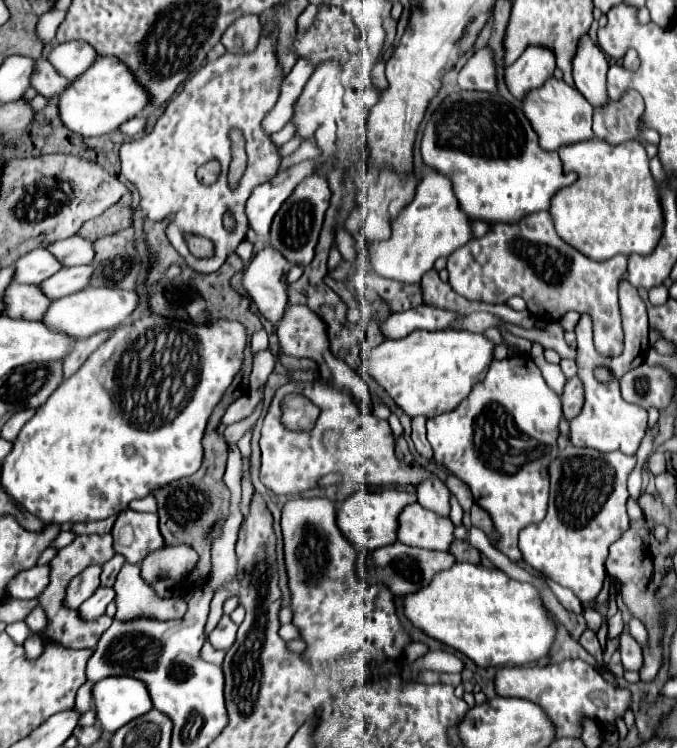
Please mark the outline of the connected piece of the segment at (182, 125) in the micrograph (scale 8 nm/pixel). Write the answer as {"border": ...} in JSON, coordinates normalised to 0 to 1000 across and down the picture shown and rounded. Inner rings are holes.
{"border":[[[386,43],[383,59],[377,64],[377,70],[371,72],[329,72],[326,78],[321,78],[318,83],[306,83],[300,91],[294,91],[285,104],[279,104],[270,115],[270,120],[250,134],[244,150],[235,155],[235,160],[229,163],[226,174],[211,179],[208,184],[199,187],[188,187],[179,198],[176,198],[176,211],[179,211],[179,233],[202,251],[205,257],[205,275],[214,286],[214,291],[220,294],[241,294],[247,289],[253,289],[253,299],[247,302],[247,318],[256,326],[256,332],[273,345],[273,350],[300,366],[318,364],[326,358],[326,353],[332,350],[332,345],[347,337],[347,332],[353,329],[353,324],[362,318],[365,310],[365,289],[362,289],[362,270],[371,262],[371,254],[388,243],[394,243],[397,238],[403,238],[412,230],[412,198],[403,195],[403,190],[397,187],[397,182],[388,176],[386,171],[386,160],[388,155],[403,144],[403,139],[409,136],[412,128],[412,112],[415,112],[415,88],[409,83],[406,75],[406,51]],[[341,171],[353,171],[362,179],[365,187],[365,227],[359,230],[350,251],[341,251],[335,243],[335,230],[338,230],[338,217],[341,217],[341,190],[335,176]],[[312,211],[321,211],[326,217],[326,233],[323,241],[312,249],[303,249],[291,241],[291,225],[303,217],[309,217]],[[332,283],[341,283],[347,291],[347,307],[332,307],[329,302],[329,289]],[[273,313],[288,313],[288,316],[300,316],[315,321],[318,326],[318,340],[315,345],[297,348],[288,345],[273,324]]]}

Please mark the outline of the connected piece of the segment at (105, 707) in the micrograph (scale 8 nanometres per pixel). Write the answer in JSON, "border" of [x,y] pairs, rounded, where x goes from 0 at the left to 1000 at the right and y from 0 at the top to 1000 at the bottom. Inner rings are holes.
{"border":[[[155,906],[137,917],[143,965],[158,979],[173,979],[202,957],[217,955],[226,941],[217,917],[202,906]]]}

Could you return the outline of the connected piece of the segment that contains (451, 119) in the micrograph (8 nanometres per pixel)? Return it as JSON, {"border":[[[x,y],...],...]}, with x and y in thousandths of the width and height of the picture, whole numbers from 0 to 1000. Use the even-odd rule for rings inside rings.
{"border":[[[669,120],[628,166],[622,211],[666,241],[678,278],[696,294],[716,297],[764,297],[778,286],[808,281],[820,254],[852,241],[849,230],[832,227],[823,203],[796,198],[770,142],[722,123]]]}

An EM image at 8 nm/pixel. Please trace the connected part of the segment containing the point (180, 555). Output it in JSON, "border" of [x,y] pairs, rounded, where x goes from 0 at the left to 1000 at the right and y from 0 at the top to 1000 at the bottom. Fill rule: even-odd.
{"border":[[[244,730],[208,751],[208,770],[217,781],[235,770],[267,775],[288,759],[291,749],[294,741],[282,730]]]}

